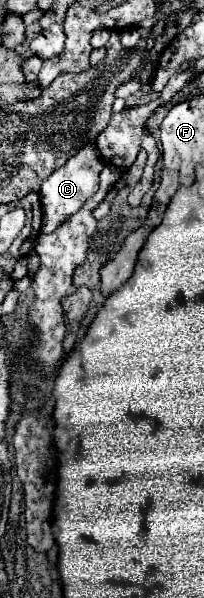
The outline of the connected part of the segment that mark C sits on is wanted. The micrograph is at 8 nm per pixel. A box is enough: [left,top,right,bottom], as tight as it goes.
[40,145,104,233]

